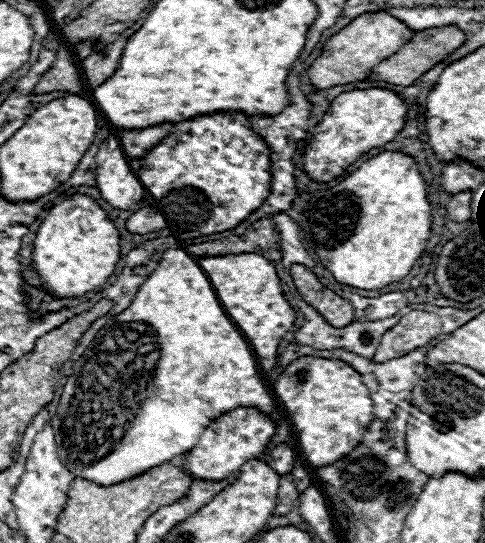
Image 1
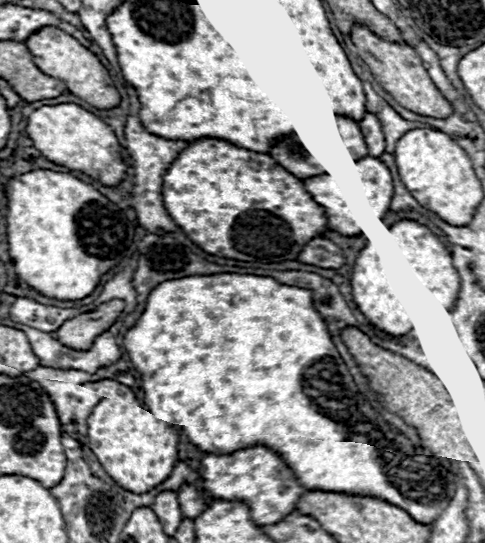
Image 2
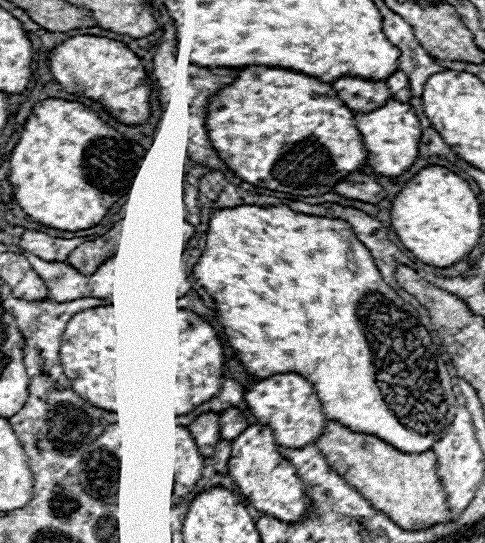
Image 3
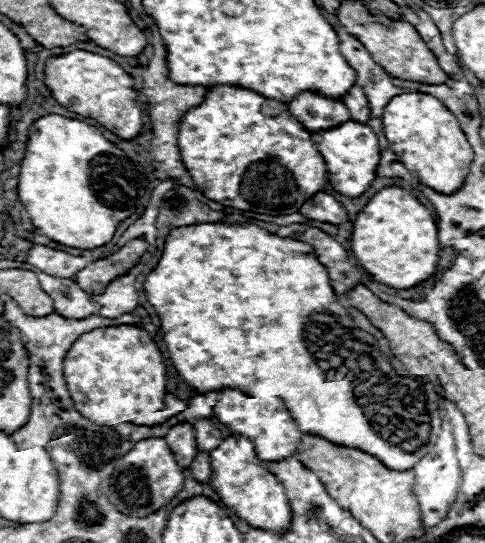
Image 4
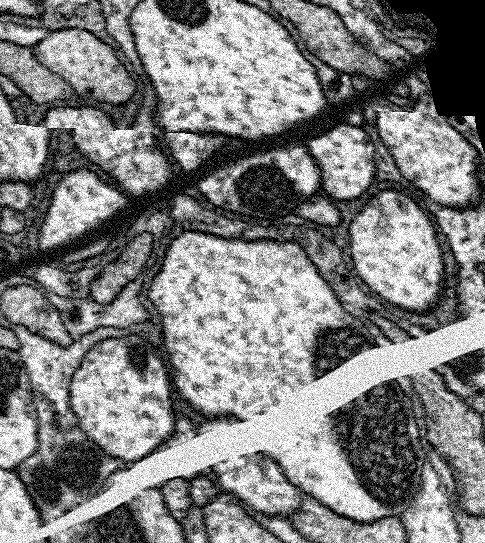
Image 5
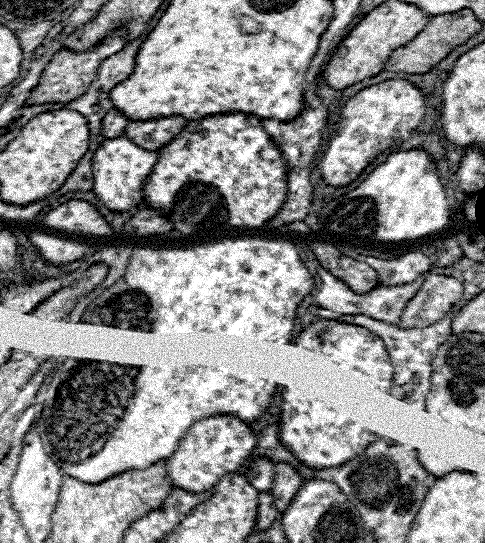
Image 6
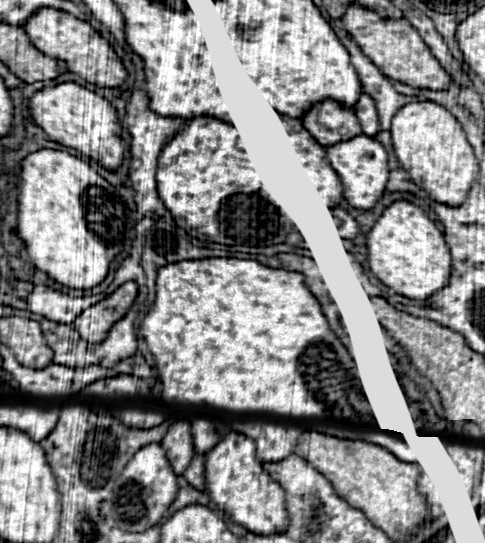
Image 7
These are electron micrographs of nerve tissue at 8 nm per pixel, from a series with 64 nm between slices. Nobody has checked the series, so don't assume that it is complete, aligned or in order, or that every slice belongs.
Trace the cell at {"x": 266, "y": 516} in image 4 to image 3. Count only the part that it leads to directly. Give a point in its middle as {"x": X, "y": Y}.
{"x": 268, "y": 483}

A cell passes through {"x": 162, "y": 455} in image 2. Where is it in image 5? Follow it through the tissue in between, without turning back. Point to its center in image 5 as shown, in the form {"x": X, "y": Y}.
{"x": 121, "y": 393}

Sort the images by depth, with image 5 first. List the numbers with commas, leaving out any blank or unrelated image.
5, 1, 6, 3, 4, 7, 2

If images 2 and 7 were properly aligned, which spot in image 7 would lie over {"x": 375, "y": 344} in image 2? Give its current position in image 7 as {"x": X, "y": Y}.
{"x": 394, "y": 307}

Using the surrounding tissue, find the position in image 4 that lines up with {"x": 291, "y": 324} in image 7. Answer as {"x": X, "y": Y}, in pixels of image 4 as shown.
{"x": 294, "y": 290}

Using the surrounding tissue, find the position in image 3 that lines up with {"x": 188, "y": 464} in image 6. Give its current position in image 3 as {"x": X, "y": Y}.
{"x": 308, "y": 425}

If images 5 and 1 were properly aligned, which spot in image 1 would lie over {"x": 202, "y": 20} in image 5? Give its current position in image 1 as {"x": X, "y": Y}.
{"x": 238, "y": 7}

